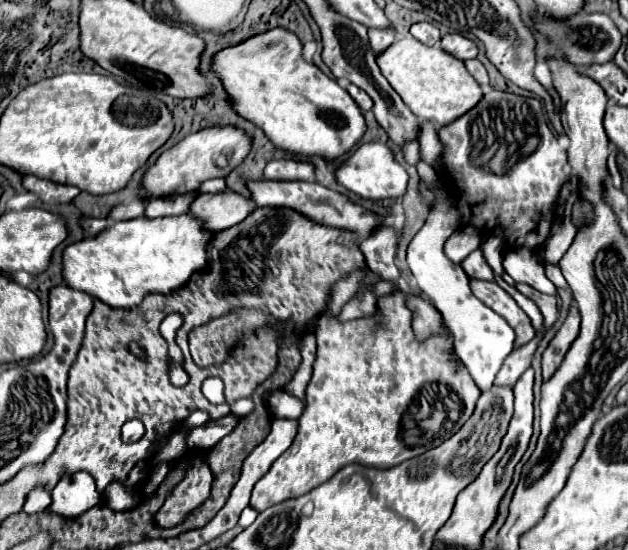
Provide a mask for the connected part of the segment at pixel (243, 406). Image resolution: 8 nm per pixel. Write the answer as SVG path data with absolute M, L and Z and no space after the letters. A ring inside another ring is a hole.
M245 398L245 400L237 400L237 404L231 404L231 414L249 414L254 408L254 402L252 398Z

